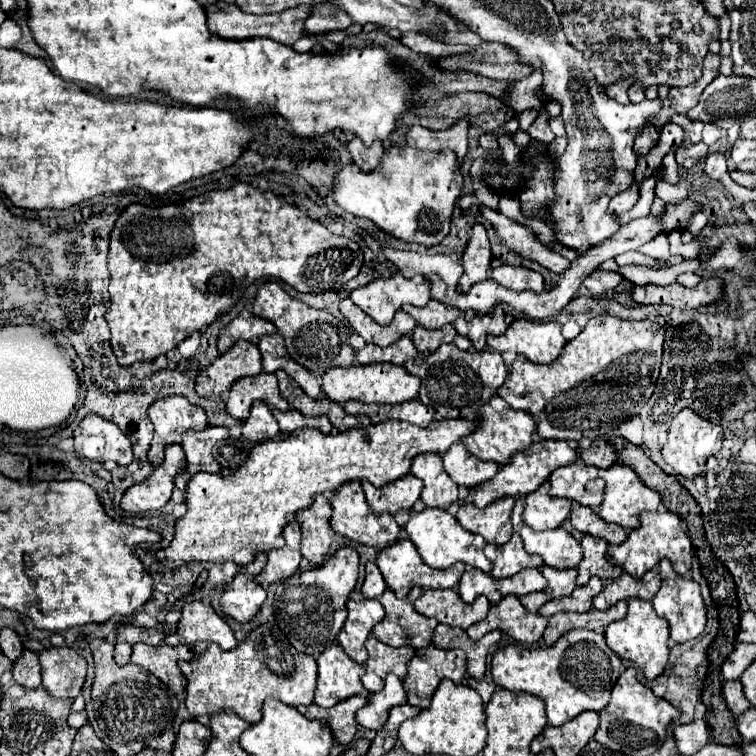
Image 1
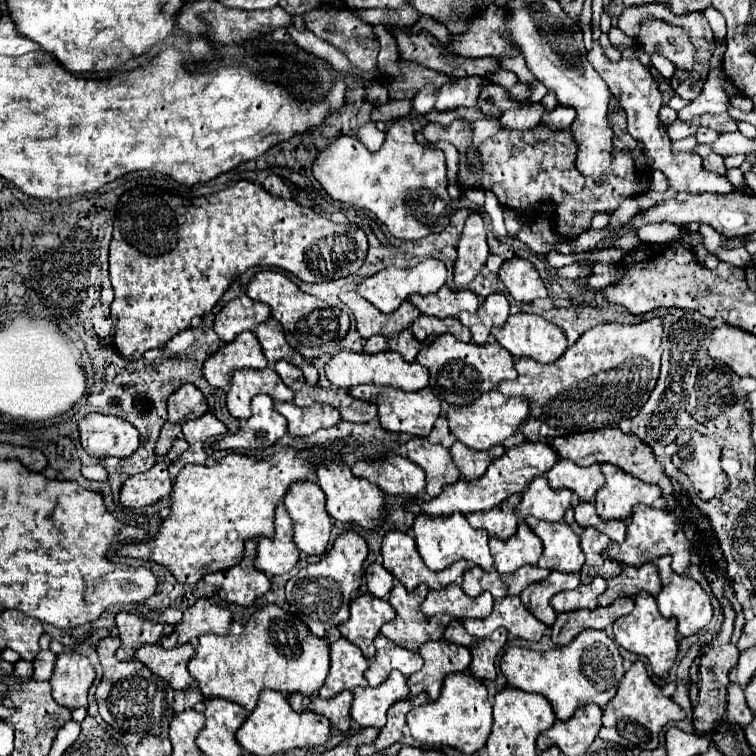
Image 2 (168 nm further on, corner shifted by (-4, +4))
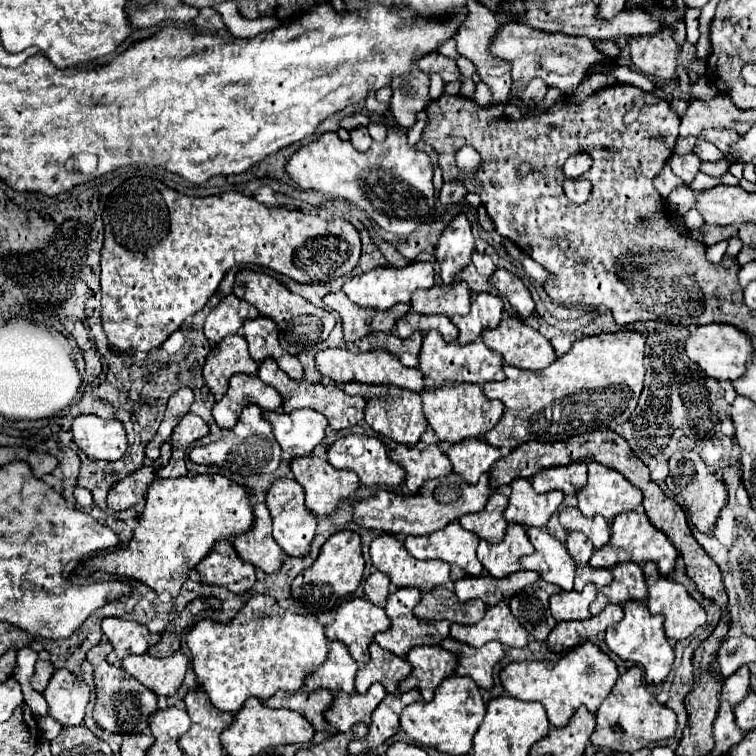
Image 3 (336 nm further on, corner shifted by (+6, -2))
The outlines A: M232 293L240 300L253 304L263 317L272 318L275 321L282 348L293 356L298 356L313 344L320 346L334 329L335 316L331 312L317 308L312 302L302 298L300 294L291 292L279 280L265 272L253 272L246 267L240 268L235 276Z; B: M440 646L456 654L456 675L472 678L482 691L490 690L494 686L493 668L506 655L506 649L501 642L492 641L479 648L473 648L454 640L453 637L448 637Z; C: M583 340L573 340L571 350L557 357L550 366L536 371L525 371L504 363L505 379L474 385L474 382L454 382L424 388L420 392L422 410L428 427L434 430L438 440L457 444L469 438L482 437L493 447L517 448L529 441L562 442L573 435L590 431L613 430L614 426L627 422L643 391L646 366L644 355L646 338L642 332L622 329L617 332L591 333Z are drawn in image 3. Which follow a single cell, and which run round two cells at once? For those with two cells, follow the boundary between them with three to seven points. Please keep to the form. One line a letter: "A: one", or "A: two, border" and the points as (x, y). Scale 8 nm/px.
A: one
B: one
C: two, border (482, 385), (482, 391), (486, 395), (496, 398), (504, 406), (500, 419), (483, 437)

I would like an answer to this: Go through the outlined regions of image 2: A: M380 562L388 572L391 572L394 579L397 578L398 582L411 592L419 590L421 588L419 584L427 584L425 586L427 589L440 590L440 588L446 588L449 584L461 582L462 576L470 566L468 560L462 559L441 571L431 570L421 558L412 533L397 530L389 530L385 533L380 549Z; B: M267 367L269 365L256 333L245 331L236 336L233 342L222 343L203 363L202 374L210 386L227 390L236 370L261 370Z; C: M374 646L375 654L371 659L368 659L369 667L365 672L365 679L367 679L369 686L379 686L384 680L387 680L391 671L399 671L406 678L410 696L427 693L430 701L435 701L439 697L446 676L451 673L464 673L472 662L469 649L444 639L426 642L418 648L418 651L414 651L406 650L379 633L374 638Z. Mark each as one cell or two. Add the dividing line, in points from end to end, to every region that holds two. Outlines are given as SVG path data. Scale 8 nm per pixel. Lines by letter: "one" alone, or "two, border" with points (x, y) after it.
A: one
B: one
C: two, border (418, 650), (422, 657), (422, 665), (406, 678)

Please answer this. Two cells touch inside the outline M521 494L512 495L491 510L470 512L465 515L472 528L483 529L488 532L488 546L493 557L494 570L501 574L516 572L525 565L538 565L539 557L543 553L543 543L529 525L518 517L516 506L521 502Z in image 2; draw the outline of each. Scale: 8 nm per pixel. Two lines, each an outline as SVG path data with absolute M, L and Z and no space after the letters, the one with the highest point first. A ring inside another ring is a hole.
M521 494L512 495L491 510L470 512L465 515L472 528L483 529L489 537L508 540L516 534L521 519L516 513L516 506L521 502Z
M523 520L516 534L508 540L489 538L488 546L493 557L494 570L501 574L516 572L525 565L538 565L543 553L543 543Z

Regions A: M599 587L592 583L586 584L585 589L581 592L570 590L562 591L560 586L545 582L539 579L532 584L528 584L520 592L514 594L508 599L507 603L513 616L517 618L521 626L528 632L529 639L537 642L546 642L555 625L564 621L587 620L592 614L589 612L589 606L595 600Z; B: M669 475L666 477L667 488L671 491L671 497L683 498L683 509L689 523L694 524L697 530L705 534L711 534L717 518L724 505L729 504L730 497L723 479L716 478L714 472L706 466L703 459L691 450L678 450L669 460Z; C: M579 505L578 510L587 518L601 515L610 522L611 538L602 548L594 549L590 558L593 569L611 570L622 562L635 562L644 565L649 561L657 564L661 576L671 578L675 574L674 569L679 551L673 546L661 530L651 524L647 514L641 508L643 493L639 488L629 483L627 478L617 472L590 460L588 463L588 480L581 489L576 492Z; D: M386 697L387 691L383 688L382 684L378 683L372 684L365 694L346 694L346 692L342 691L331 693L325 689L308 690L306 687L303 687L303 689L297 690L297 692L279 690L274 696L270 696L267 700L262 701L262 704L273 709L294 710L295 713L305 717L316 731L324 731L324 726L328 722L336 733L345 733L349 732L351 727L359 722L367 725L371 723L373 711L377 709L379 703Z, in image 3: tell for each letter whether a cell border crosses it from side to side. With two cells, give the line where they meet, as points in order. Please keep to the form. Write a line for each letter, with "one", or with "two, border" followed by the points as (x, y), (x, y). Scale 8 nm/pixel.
A: two, border (561, 591), (555, 593), (549, 599), (550, 614), (558, 622)
B: one
C: two, border (638, 509), (623, 511), (611, 522)
D: two, border (334, 693), (333, 699), (324, 711), (324, 719), (326, 721)

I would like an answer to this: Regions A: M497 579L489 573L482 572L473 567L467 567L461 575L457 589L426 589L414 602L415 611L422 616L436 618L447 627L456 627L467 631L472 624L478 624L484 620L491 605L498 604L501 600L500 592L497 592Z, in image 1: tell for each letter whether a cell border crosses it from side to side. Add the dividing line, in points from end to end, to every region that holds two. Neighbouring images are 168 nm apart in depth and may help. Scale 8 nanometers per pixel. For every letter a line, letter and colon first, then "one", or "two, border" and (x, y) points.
A: two, border (457, 589), (460, 597), (468, 603), (478, 595), (482, 595), (492, 604)

